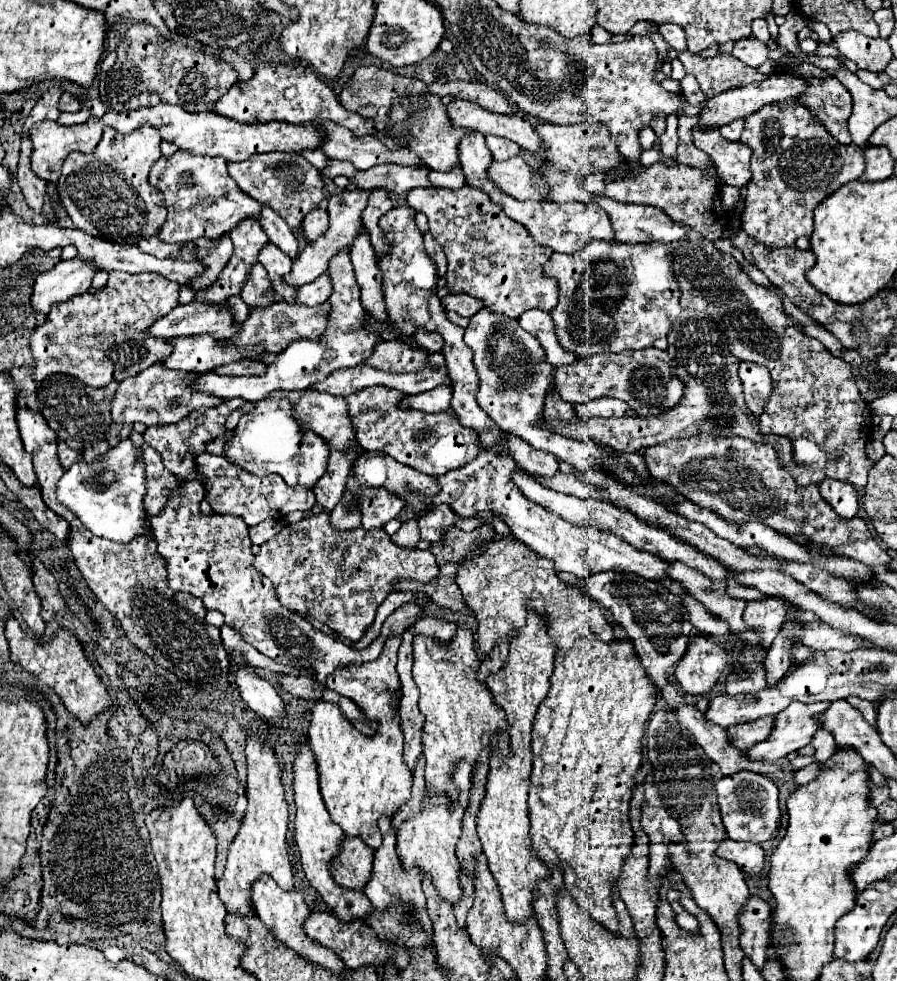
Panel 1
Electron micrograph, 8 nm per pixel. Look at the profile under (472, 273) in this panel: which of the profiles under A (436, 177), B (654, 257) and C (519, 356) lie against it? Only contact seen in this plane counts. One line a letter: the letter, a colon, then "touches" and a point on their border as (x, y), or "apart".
A: touches (449, 187)
B: touches (554, 279)
C: touches (500, 312)

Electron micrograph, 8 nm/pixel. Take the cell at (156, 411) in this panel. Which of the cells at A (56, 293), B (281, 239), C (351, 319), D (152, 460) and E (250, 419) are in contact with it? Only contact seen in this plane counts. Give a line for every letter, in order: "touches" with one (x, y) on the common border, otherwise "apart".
A: apart
B: apart
C: touches (209, 393)
D: apart
E: apart

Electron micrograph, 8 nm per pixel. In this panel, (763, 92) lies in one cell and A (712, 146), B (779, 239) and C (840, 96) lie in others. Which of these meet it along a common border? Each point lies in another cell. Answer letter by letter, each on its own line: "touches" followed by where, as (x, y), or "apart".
A: touches (705, 127)
B: touches (769, 103)
C: touches (806, 88)

